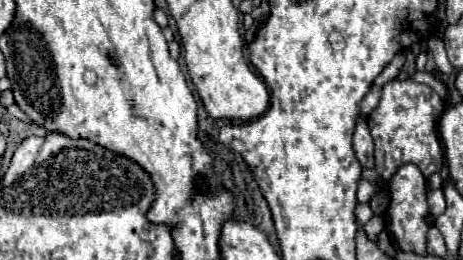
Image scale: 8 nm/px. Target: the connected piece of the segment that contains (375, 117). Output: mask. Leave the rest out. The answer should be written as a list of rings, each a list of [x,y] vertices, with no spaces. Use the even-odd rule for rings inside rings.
[[[396,79],[383,85],[381,101],[367,119],[375,143],[375,169],[383,179],[391,179],[405,163],[417,165],[425,177],[441,169],[439,157],[443,165],[443,149],[437,139],[437,115],[441,111],[445,111],[443,99],[426,84]]]

